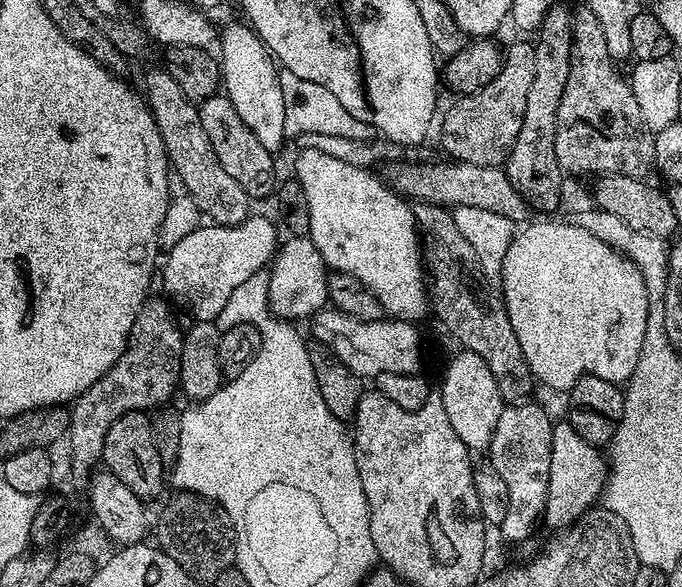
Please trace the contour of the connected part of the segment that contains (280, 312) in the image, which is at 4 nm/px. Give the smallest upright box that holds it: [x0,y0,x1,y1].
[268,235,329,322]

